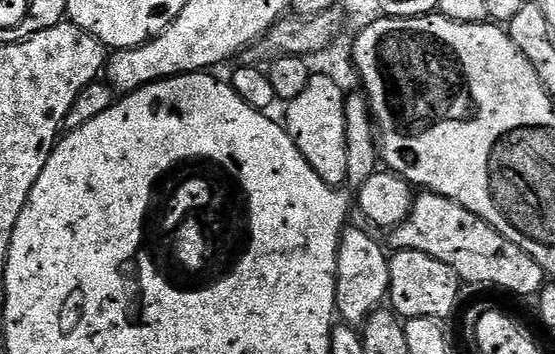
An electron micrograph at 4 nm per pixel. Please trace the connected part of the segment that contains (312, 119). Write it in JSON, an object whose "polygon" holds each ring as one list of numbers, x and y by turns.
{"polygon":[[310,74,307,89,299,97,288,100,283,126,295,141,299,153,327,181,327,185,341,187,347,175,347,117,345,116,347,91,335,85,329,75]]}

